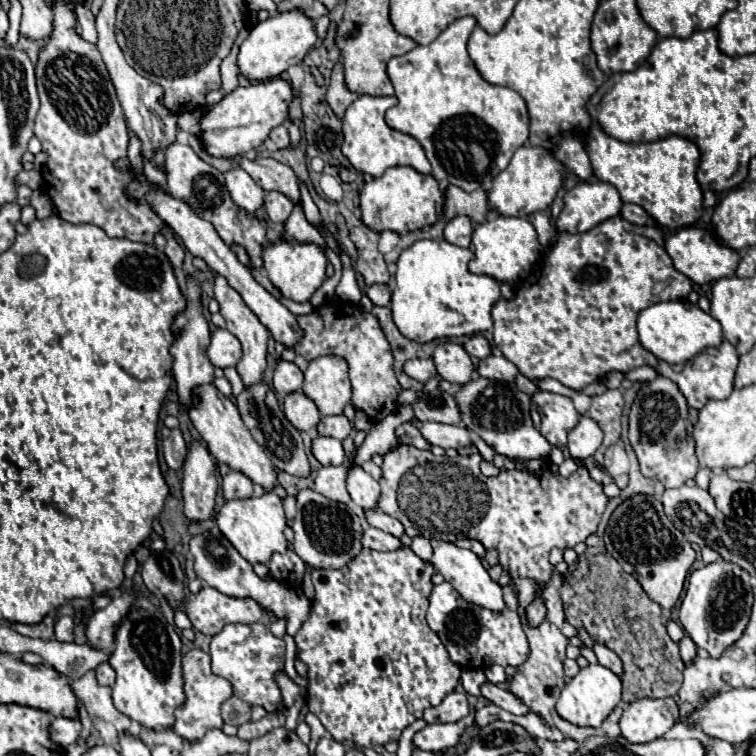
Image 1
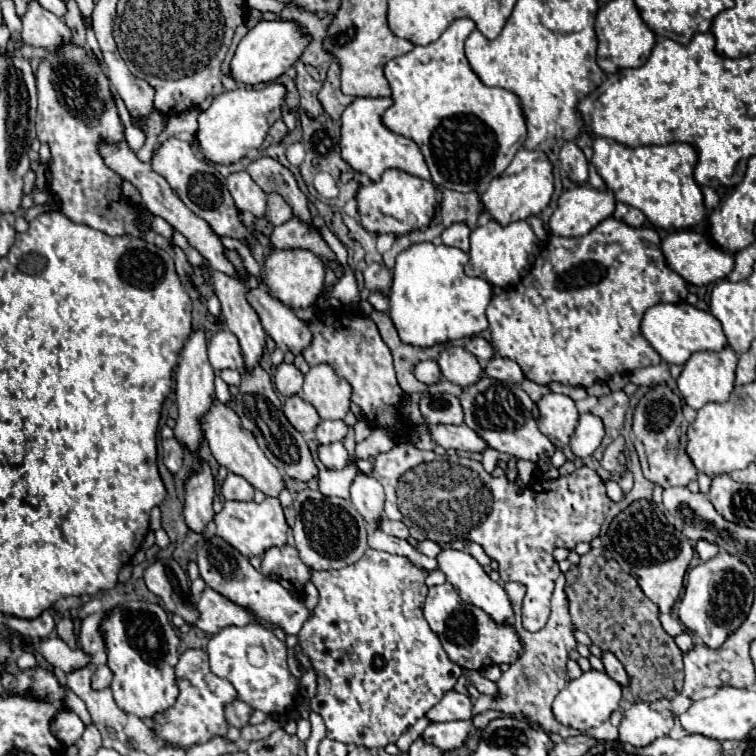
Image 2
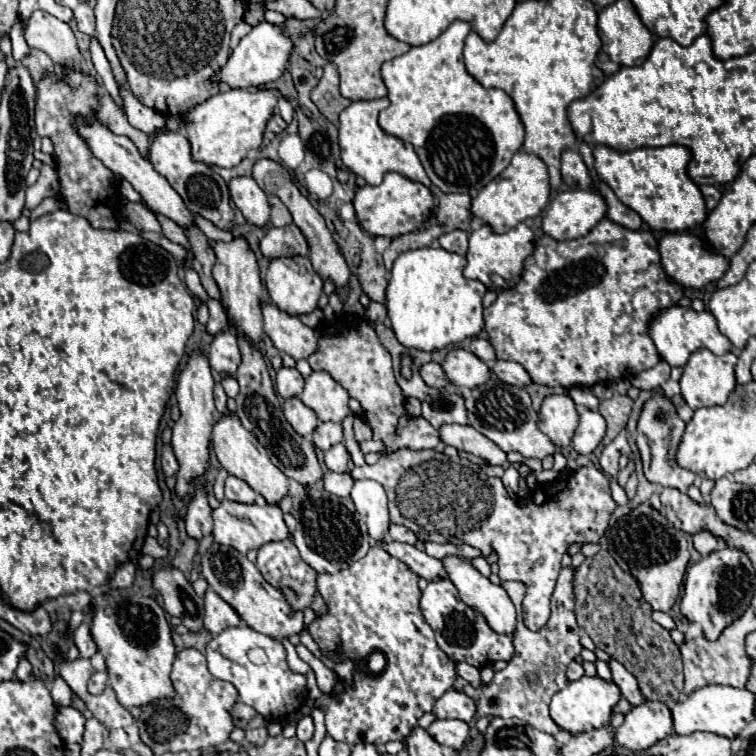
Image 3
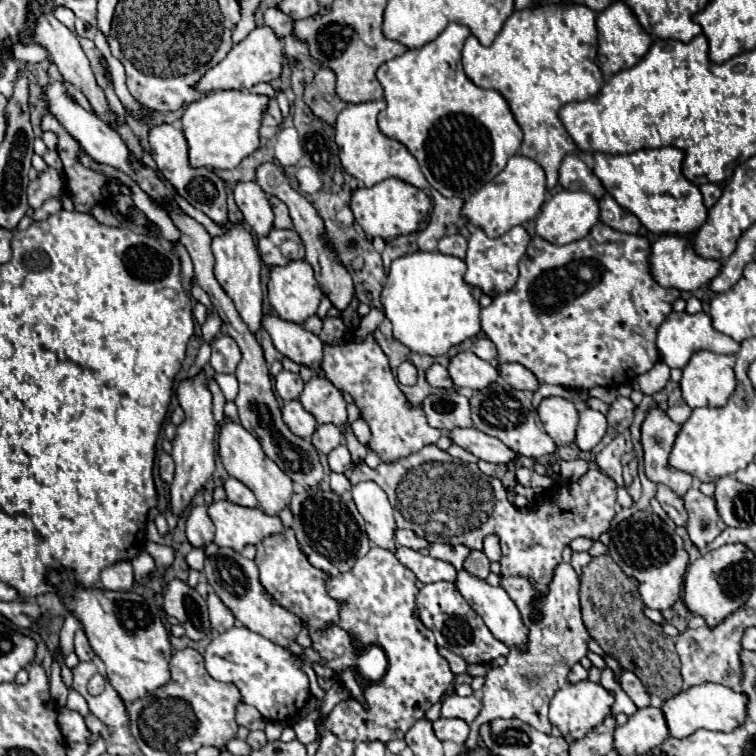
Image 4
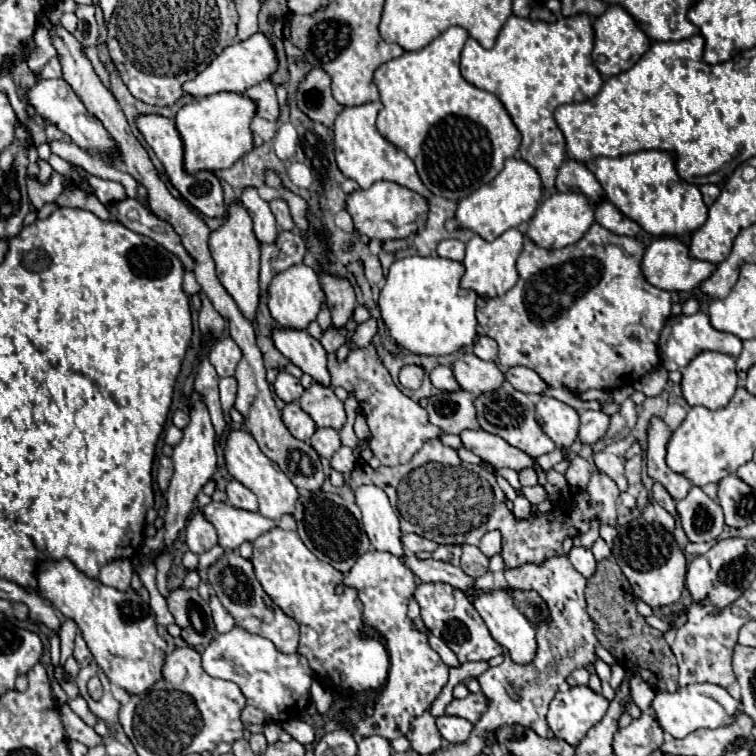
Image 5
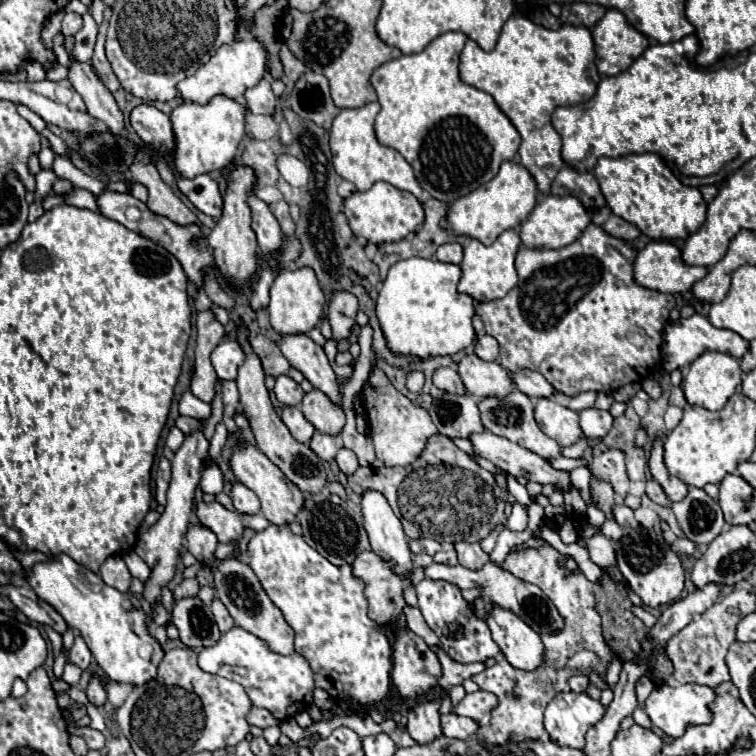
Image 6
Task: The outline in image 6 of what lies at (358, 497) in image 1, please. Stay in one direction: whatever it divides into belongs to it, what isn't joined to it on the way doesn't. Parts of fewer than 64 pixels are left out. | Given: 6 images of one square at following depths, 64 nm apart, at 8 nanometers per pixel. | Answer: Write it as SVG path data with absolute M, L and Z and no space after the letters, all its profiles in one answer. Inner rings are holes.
M364 492L360 498L364 528L368 532L372 550L382 558L394 562L394 572L398 576L412 576L412 552L408 548L408 536L402 530L400 520L392 512L388 500L380 492Z

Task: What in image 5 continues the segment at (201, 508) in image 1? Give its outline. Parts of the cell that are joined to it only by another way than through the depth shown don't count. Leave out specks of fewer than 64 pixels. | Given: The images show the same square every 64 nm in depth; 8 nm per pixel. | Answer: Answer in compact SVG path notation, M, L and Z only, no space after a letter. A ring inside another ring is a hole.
M196 512L188 524L186 524L186 544L188 550L194 554L204 554L212 546L218 544L214 526L202 516L202 512Z

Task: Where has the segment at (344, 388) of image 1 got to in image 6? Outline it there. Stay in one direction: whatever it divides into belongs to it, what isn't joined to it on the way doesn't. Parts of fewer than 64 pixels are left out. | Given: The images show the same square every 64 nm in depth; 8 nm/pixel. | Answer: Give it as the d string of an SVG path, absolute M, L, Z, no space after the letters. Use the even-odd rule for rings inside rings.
M312 390L304 394L304 400L300 404L300 410L304 418L322 434L338 436L344 428L344 410L340 410L336 404L332 404L320 390Z

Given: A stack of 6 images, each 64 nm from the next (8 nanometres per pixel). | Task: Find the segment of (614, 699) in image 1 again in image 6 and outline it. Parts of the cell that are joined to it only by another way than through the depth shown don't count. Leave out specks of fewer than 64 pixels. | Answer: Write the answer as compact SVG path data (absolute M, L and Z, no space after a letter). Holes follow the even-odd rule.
M562 692L546 706L544 728L552 742L582 750L588 728L594 726L604 712L606 708L588 694Z

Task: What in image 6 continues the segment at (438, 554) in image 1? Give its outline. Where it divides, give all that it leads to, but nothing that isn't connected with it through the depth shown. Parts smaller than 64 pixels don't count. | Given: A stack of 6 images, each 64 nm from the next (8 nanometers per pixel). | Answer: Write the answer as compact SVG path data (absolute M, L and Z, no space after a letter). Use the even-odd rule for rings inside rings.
M494 606L486 616L486 624L494 642L514 668L532 672L544 662L544 644L540 636L516 614Z

